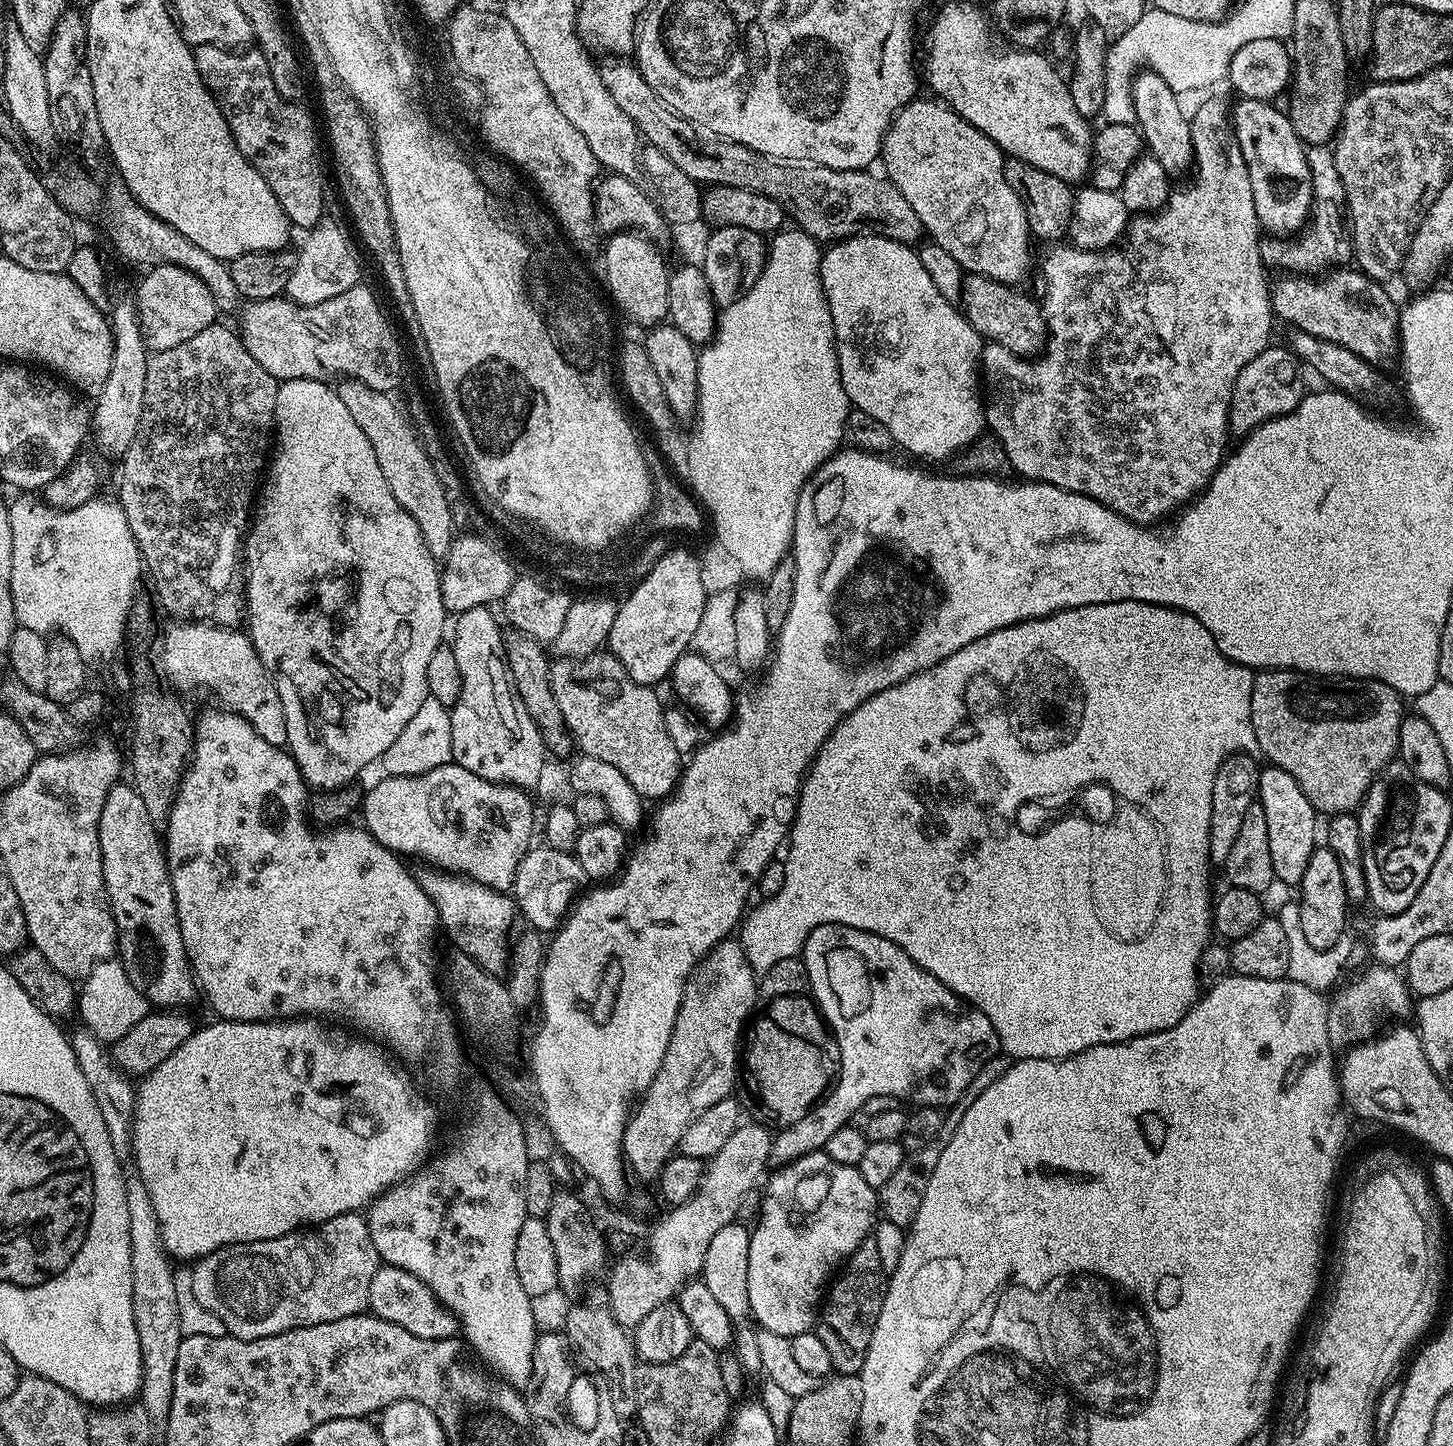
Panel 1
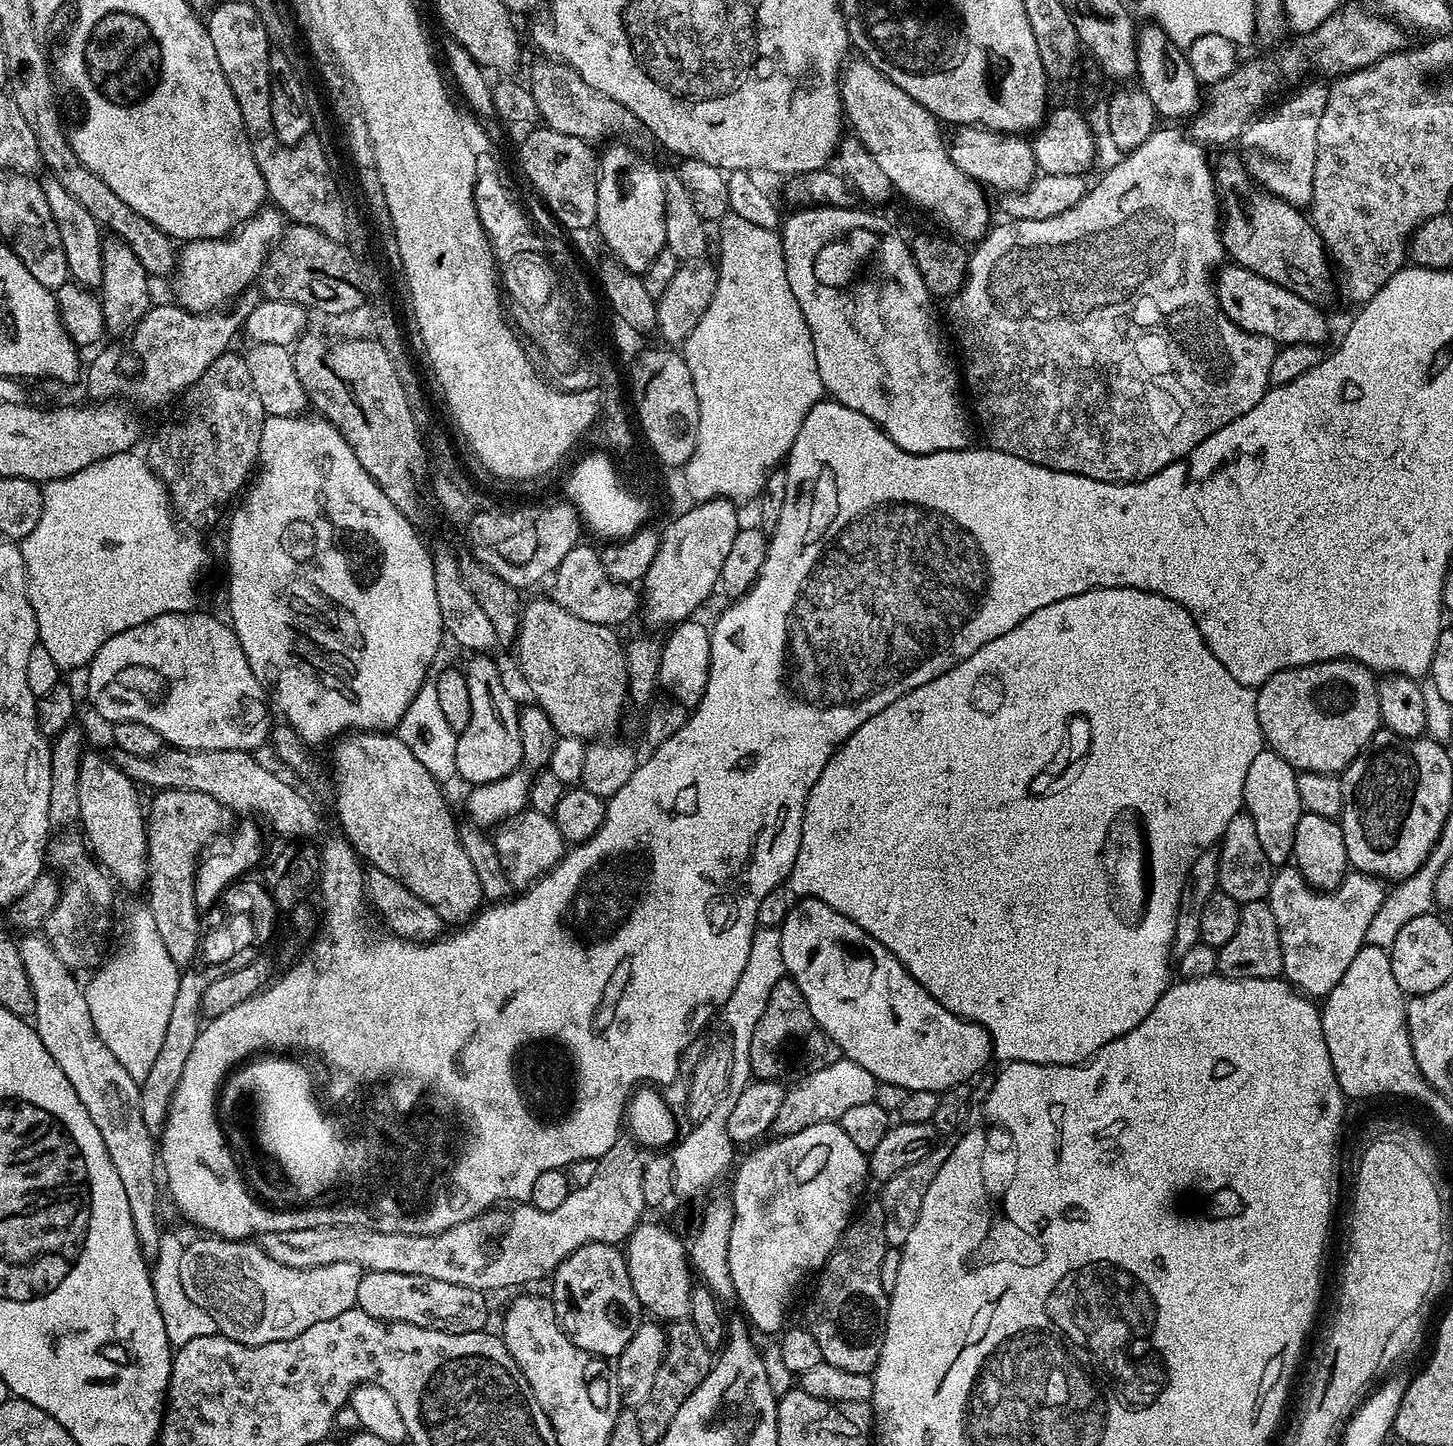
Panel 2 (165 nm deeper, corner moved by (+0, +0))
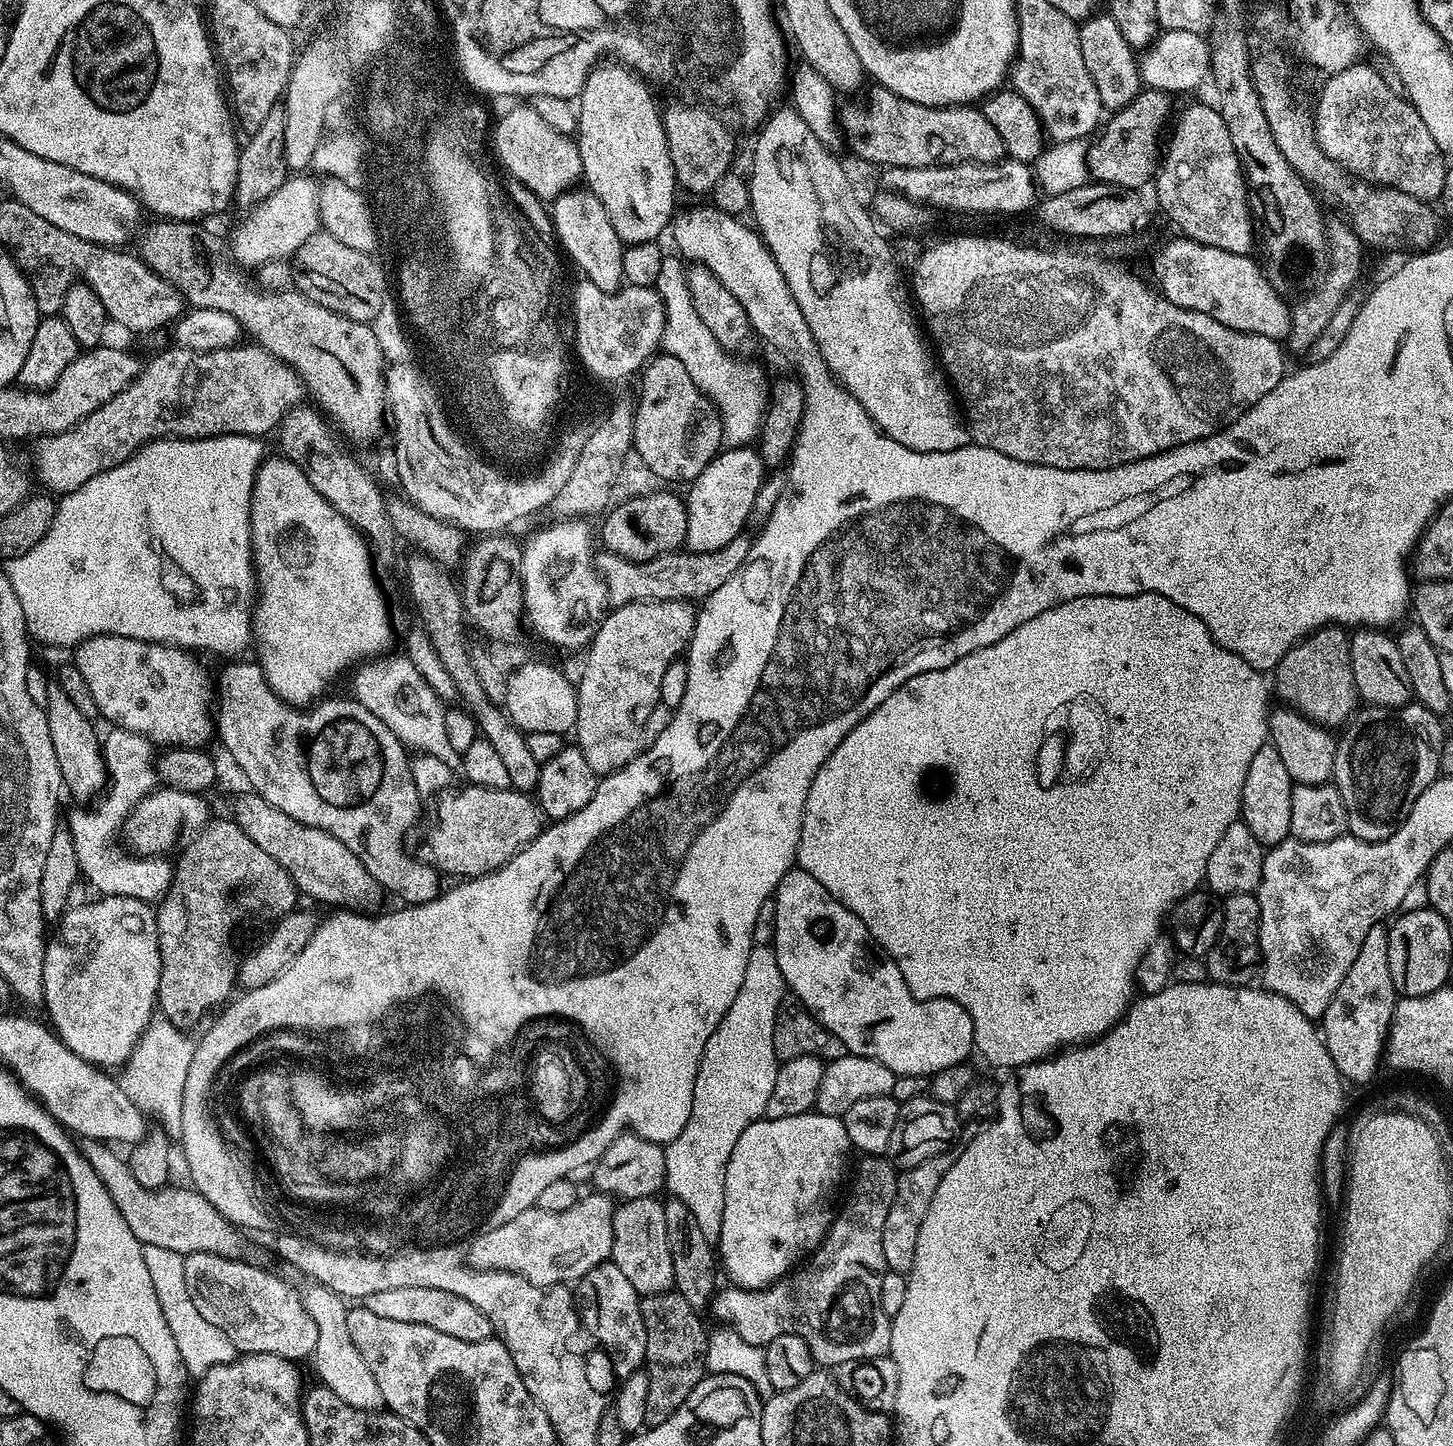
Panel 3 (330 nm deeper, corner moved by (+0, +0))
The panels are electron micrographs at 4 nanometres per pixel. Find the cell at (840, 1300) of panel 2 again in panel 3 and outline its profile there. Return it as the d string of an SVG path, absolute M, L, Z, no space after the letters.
M880 1154L859 1157L856 1181L838 1211L833 1215L828 1232L820 1247L807 1257L803 1266L776 1280L766 1288L721 1287L712 1297L710 1312L720 1319L721 1325L736 1331L747 1343L766 1346L782 1334L794 1334L806 1342L813 1361L820 1366L835 1366L862 1358L887 1356L892 1351L892 1321L880 1305L882 1278L888 1268L882 1254L882 1226L896 1197L898 1169L891 1160Z

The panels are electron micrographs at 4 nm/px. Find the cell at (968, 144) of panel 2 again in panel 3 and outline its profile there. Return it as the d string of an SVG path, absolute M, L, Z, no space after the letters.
M872 86L865 104L844 104L838 108L840 130L846 148L868 164L880 164L884 168L921 168L935 164L994 164L1005 159L1004 143L998 130L990 126L984 112L976 106L931 108L918 102L910 102L898 94L879 86Z

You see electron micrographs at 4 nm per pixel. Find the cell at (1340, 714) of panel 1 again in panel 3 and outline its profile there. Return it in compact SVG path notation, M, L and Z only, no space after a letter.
M1325 626L1317 628L1314 632L1309 632L1303 640L1299 640L1293 648L1287 652L1280 661L1276 663L1274 669L1274 677L1276 676L1276 688L1274 684L1274 692L1281 696L1283 703L1287 707L1295 708L1297 712L1301 712L1303 716L1309 716L1309 718L1316 724L1323 724L1325 728L1329 730L1339 729L1341 726L1348 723L1352 719L1353 712L1358 708L1358 697L1356 695L1356 687L1354 686L1354 670L1350 666L1350 650L1348 649L1348 641L1350 639L1349 633L1340 626Z

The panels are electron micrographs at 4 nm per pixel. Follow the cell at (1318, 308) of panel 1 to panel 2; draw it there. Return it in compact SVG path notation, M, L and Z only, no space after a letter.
M1232 154L1232 156L1222 157L1220 161L1215 161L1214 168L1216 187L1222 201L1220 237L1224 240L1224 250L1230 257L1231 263L1240 264L1246 270L1290 290L1306 300L1320 302L1320 299L1332 288L1328 279L1334 276L1334 272L1330 267L1328 249L1325 248L1311 219L1301 209L1290 206L1284 200L1279 200L1276 196L1265 192L1253 180L1252 175L1245 170L1239 155Z

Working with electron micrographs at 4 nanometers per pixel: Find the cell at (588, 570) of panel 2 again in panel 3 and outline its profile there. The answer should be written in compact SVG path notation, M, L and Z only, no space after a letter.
M741 534L726 546L709 552L690 552L677 550L655 556L649 560L627 560L615 552L601 551L596 556L596 569L604 578L608 591L609 605L633 604L639 600L687 600L703 602L707 600L726 578L734 574L745 562L752 549L753 537Z

